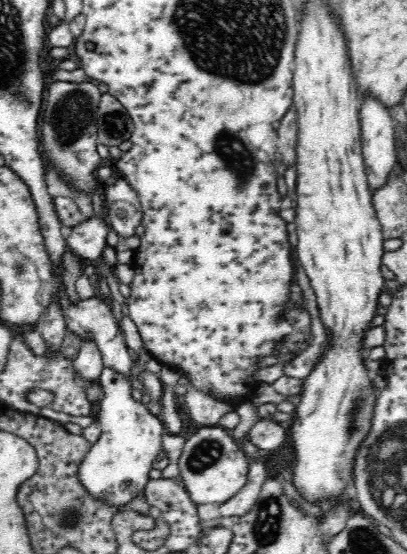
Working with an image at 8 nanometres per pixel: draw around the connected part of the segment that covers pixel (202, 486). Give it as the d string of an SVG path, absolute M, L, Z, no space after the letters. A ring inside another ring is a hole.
M204 427L185 441L183 454L177 460L179 477L195 505L220 505L232 499L246 483L247 458L240 443L233 440L223 428Z

